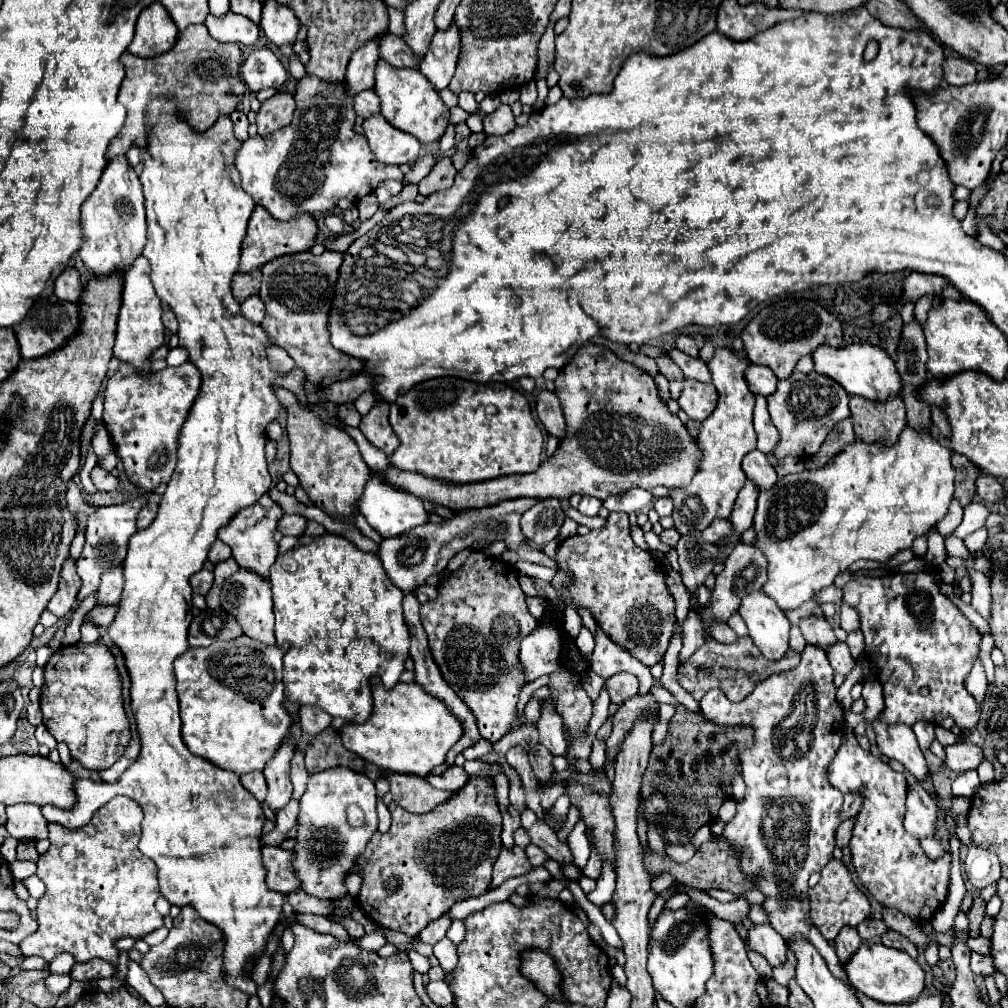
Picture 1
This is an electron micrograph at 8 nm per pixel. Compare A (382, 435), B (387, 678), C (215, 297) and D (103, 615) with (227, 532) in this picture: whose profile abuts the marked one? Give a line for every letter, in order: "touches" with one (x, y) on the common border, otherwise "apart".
A: apart
B: touches (272, 565)
C: touches (238, 511)
D: apart

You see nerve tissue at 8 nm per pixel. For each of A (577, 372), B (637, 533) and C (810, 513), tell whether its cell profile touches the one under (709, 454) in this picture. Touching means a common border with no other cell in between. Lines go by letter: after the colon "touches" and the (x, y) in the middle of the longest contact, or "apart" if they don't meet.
A: touches (698, 467)
B: apart
C: apart

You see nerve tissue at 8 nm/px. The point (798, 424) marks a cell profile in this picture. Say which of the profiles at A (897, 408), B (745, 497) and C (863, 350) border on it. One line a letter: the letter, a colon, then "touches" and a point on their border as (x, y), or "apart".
A: touches (849, 407)
B: apart
C: touches (835, 380)

